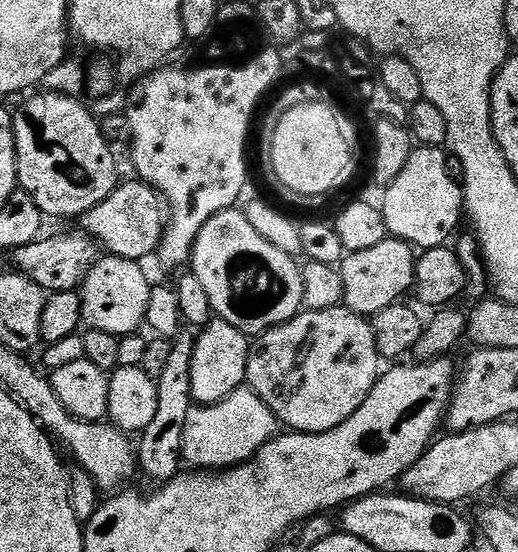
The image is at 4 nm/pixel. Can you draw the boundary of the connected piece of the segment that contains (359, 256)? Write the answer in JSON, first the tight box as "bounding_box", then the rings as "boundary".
{"bounding_box":[339,235,417,319],"boundary":[[[392,235],[376,247],[367,247],[367,251],[346,253],[345,260],[339,266],[343,275],[344,308],[358,313],[360,317],[371,319],[385,307],[398,304],[404,298],[401,296],[413,289],[417,259],[414,246]]]}

